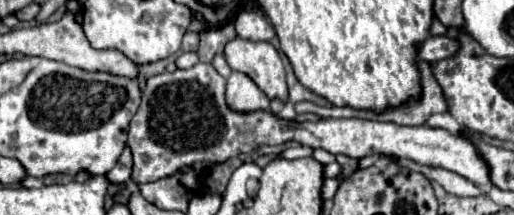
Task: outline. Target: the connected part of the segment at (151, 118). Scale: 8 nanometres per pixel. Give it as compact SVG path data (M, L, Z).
M198 63L190 69L176 69L174 73L160 73L148 79L142 89L142 103L130 121L128 147L132 151L132 185L152 183L170 177L184 167L216 165L230 157L254 151L258 145L280 145L298 141L312 149L322 147L328 153L342 153L360 159L372 153L388 155L392 159L412 159L420 165L442 167L454 171L478 187L492 187L490 165L478 155L474 143L466 137L452 135L446 129L400 127L396 123L364 121L364 119L318 119L306 123L288 123L268 111L236 113L224 101L226 79L210 63Z

